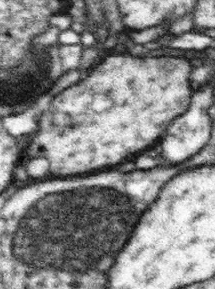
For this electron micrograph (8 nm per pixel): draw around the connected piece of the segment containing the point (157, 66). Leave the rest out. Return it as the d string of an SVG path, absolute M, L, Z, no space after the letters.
M137 51L107 56L100 64L61 93L52 97L49 109L39 117L37 133L31 134L23 143L31 143L27 153L31 157L49 159L53 175L79 175L99 171L127 161L135 153L155 143L171 121L183 115L191 103L191 71L193 65L185 57L147 57L139 59Z

